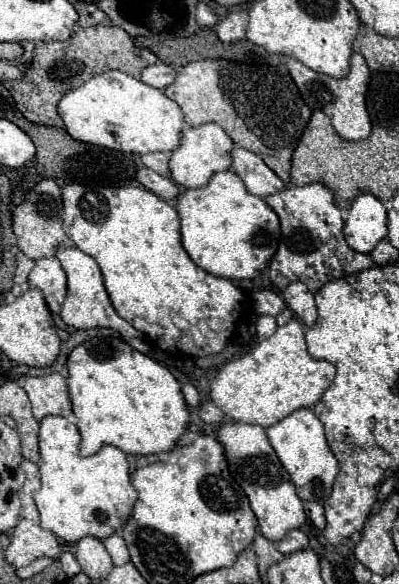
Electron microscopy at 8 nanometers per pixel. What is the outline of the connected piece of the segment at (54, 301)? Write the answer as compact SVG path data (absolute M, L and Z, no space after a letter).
M56 257L38 259L36 267L30 273L30 285L38 287L44 293L44 299L54 315L56 327L65 330L67 325L60 317L60 307L66 299L66 273L60 261Z

